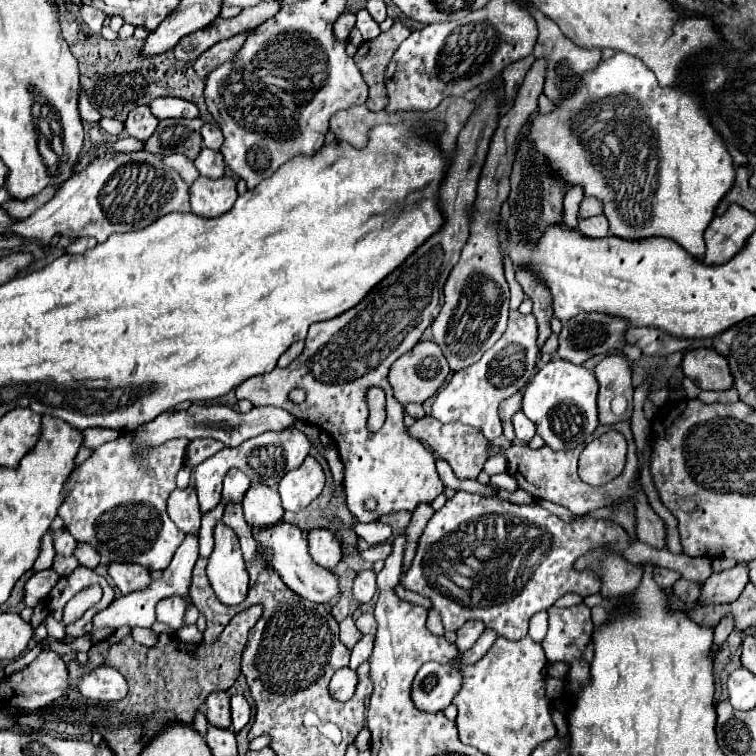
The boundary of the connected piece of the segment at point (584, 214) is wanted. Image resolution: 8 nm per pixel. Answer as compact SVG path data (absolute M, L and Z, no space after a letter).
M587 198L581 202L581 208L577 212L577 220L583 220L583 218L591 218L595 214L601 214L601 204L597 204L595 198Z

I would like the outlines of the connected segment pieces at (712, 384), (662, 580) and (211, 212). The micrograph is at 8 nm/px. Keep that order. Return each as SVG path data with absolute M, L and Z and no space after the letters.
M695 348L683 356L681 370L701 390L731 390L733 376L727 358L709 348Z
M659 566L655 568L655 582L659 582L659 586L663 586L663 588L671 588L679 578L681 578L679 572L671 572L671 570L659 568Z
M199 176L191 186L191 212L205 218L215 218L231 210L237 200L235 180L231 176L221 176L217 180Z

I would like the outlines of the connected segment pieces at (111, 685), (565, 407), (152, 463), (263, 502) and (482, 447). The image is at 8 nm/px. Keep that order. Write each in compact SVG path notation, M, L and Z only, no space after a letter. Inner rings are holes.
M101 664L95 670L81 676L79 692L89 700L123 700L127 696L127 680L121 672L109 664Z
M553 358L545 364L529 382L523 394L521 410L529 420L535 422L537 434L545 440L545 444L553 450L573 450L581 446L597 428L597 390L599 384L595 374L585 366L575 366L561 358Z
M121 432L117 440L105 442L99 446L91 458L87 458L81 466L75 468L71 474L71 480L67 486L67 498L59 508L59 516L65 522L65 528L71 532L71 536L79 542L89 542L95 546L95 550L101 554L103 560L109 562L137 562L145 566L147 570L165 570L171 562L171 556L183 542L185 534L171 522L167 514L167 498L175 490L175 476L179 468L185 462L185 448L189 440L169 440L161 444L159 448L151 448L147 456L135 456L135 446L131 444L131 434ZM145 468L153 470L153 476L145 474ZM113 524L119 526L119 530L101 530L99 526Z
M251 484L247 496L243 496L243 510L247 524L259 528L275 524L279 518L283 518L283 508L277 490L263 484Z
M425 416L421 420L415 420L415 424L409 428L409 434L417 440L421 440L423 444L429 444L429 448L443 460L447 460L453 468L453 472L457 474L457 478L465 480L465 478L477 478L479 472L483 470L483 464L487 462L487 448L489 442L483 436L483 432L479 432L477 428L471 428L467 424L459 424L459 422L451 422L451 424L443 424L439 420L435 420L433 416Z

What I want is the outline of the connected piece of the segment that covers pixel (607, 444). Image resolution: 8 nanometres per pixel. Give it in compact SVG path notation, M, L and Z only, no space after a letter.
M611 430L590 442L579 456L579 476L591 486L603 486L624 470L627 441Z

